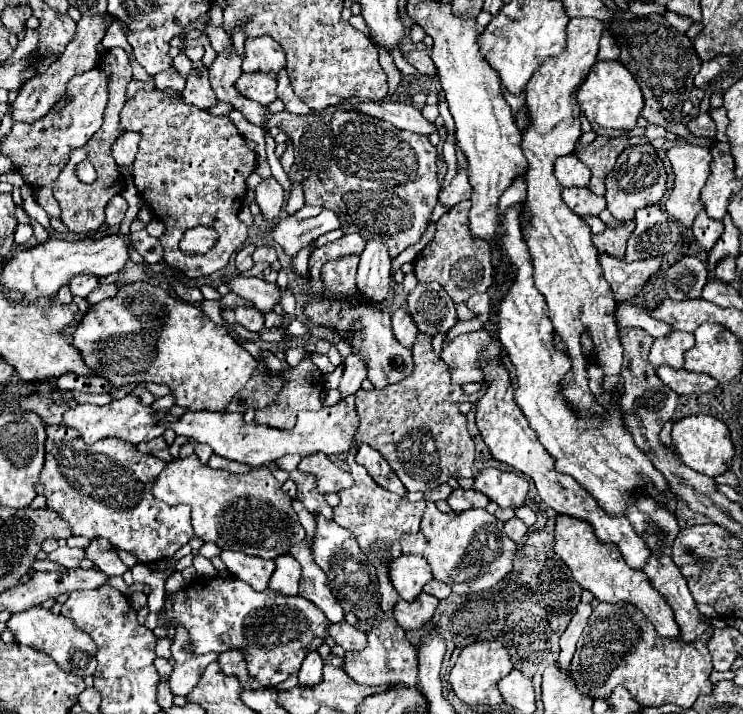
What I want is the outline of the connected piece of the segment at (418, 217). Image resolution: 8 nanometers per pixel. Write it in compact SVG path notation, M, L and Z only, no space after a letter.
M232 51L230 55L220 53L220 55L216 57L216 61L210 65L210 83L212 83L212 89L214 89L214 93L216 93L216 97L218 97L220 101L226 101L226 103L230 103L232 107L236 107L236 109L238 109L238 111L240 111L240 113L242 113L250 123L254 123L254 125L262 125L262 123L266 123L266 127L274 127L274 125L278 125L278 127L282 127L282 129L288 133L288 137L290 137L292 143L294 143L296 167L298 167L298 171L304 175L304 179L302 179L302 189L304 189L306 205L314 205L314 207L322 207L322 209L330 209L330 211L334 211L334 213L338 215L338 219L340 219L340 229L342 229L344 233L358 233L358 235L362 235L366 241L370 241L370 239L382 241L382 243L388 247L390 257L396 257L396 255L400 255L406 247L414 245L414 243L420 239L420 235L424 233L424 229L428 227L428 221L430 221L430 217L432 217L432 209L436 207L436 203L438 203L438 193L440 193L438 167L436 167L436 163L438 163L438 151L436 151L436 147L430 143L430 139L428 139L426 135L406 133L406 131L402 131L402 129L398 129L398 127L394 127L394 125L390 125L390 123L386 123L386 121L378 121L378 119L374 119L374 117L370 117L370 115L364 115L364 113L358 113L358 111L326 109L326 111L322 111L322 113L310 113L310 115L292 115L292 113L288 113L288 111L268 115L266 109L264 109L262 105L258 105L258 103L254 103L254 101L246 101L246 99L244 99L244 97L234 89L234 81L242 75L240 63L242 63L242 59L238 57L236 51Z

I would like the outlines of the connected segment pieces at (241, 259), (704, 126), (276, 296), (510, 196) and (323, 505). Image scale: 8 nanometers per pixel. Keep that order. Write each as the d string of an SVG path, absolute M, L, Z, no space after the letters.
M250 243L250 245L244 245L244 247L236 253L234 263L236 263L236 269L238 269L238 271L246 271L246 269L250 269L250 267L254 265L254 261L252 261L254 249L256 249L256 245Z
M700 113L698 117L690 119L690 123L686 127L690 133L694 133L698 137L714 137L714 133L716 133L716 125L708 113Z
M226 277L226 283L232 287L232 291L236 295L240 295L246 301L252 301L254 307L258 307L260 311L268 313L272 311L282 297L282 289L278 287L278 283L268 283L260 277Z
M518 179L518 183L514 181L512 187L508 187L502 197L500 197L500 209L504 211L506 207L510 205L516 205L516 203L524 203L526 199L526 185L524 185L524 179Z
M295 469L289 473L289 478L296 481L298 485L298 501L312 513L312 515L324 515L326 519L334 519L332 507L324 501L324 495L320 495L316 491L314 485L314 477L310 477L308 473L298 473Z

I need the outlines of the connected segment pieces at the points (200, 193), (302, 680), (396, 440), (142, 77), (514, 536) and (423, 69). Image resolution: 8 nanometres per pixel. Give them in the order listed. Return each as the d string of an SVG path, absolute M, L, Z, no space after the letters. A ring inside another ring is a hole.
M138 91L134 99L126 101L120 123L126 131L142 133L130 173L142 199L166 225L160 237L164 261L188 279L206 277L226 267L248 237L248 225L240 221L238 213L244 207L246 179L256 167L256 153L248 149L246 139L228 117L214 117L180 99L164 99L160 91ZM198 225L214 229L218 241L206 255L188 255L178 243L188 229Z
M310 653L310 657L306 657L306 661L302 663L302 669L298 673L298 685L300 687L314 687L322 681L322 659L318 653Z
M418 333L414 349L412 349L416 369L410 375L410 379L404 379L398 385L390 385L380 391L360 389L356 393L356 413L358 413L360 423L356 427L354 441L368 443L376 451L380 451L382 457L398 475L398 479L404 483L406 491L422 491L422 493L428 489L436 489L438 485L446 483L450 477L474 477L474 471L472 471L474 469L474 441L466 429L466 415L458 411L458 405L464 402L474 404L487 390L487 385L483 385L478 392L466 395L462 393L462 387L452 385L450 371L446 369L444 361L436 357L430 341L432 337Z
M133 56L130 58L130 64L132 66L133 80L148 83L148 81L152 81L152 79L154 79L152 75L148 75L148 73L146 73L143 67L140 67L140 64L134 59Z
M514 517L514 519L510 519L510 521L506 521L506 523L504 523L504 531L508 533L508 537L510 537L512 541L520 543L520 539L526 535L528 527L526 527L518 517Z
M408 51L408 53L402 53L402 57L410 65L414 65L420 73L424 73L428 77L432 77L436 73L436 67L434 67L434 63L430 59L430 51Z

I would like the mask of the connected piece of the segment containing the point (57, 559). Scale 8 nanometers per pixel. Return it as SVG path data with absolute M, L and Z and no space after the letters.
M64 545L64 547L58 547L56 551L52 551L52 553L48 553L48 559L50 561L54 561L54 563L60 563L60 565L64 565L64 567L68 567L68 569L78 569L80 567L80 561L84 559L86 555L84 555L84 549L78 549L78 547L68 547L68 545Z

